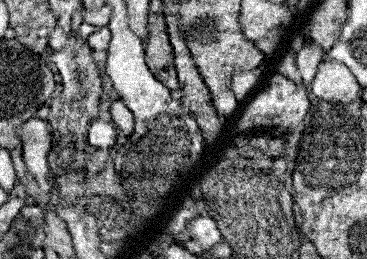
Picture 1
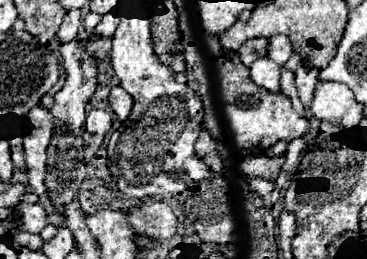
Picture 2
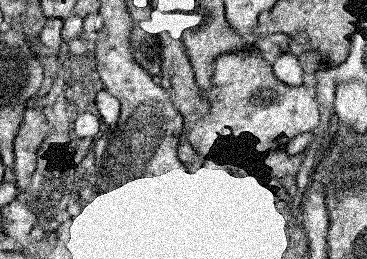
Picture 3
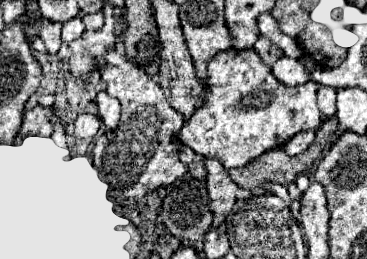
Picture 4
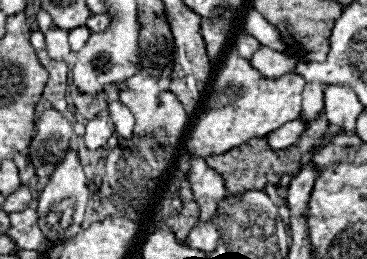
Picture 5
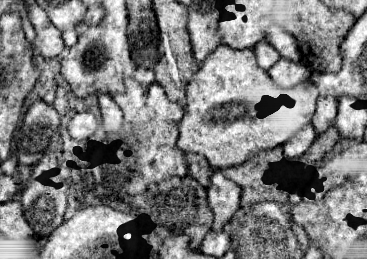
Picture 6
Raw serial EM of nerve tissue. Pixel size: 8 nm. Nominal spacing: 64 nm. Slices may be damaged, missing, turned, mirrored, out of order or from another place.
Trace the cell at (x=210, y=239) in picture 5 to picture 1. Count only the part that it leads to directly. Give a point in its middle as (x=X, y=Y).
(x=207, y=233)

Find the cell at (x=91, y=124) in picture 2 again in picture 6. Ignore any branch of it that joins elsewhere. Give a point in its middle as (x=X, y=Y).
(x=82, y=125)

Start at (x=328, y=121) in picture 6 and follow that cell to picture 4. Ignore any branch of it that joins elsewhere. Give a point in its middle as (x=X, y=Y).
(x=326, y=96)

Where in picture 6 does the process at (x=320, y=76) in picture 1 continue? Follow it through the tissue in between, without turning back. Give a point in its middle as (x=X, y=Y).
(x=353, y=115)

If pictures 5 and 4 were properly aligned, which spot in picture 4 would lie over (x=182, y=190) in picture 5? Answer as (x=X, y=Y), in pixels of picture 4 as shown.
(x=199, y=200)

